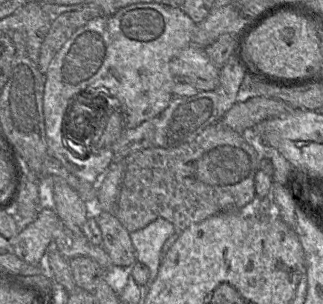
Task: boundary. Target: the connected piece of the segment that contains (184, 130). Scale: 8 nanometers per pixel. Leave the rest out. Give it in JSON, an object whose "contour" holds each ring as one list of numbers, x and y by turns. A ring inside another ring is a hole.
{"contour":[[232,56,219,73,219,84,210,91,199,91,190,97,173,97,169,106,158,116,147,120,134,129,125,129,119,140,111,147,112,163,119,163,129,155,148,148,175,148,188,143,208,125,221,120,236,103,239,87,244,79,244,71]]}

